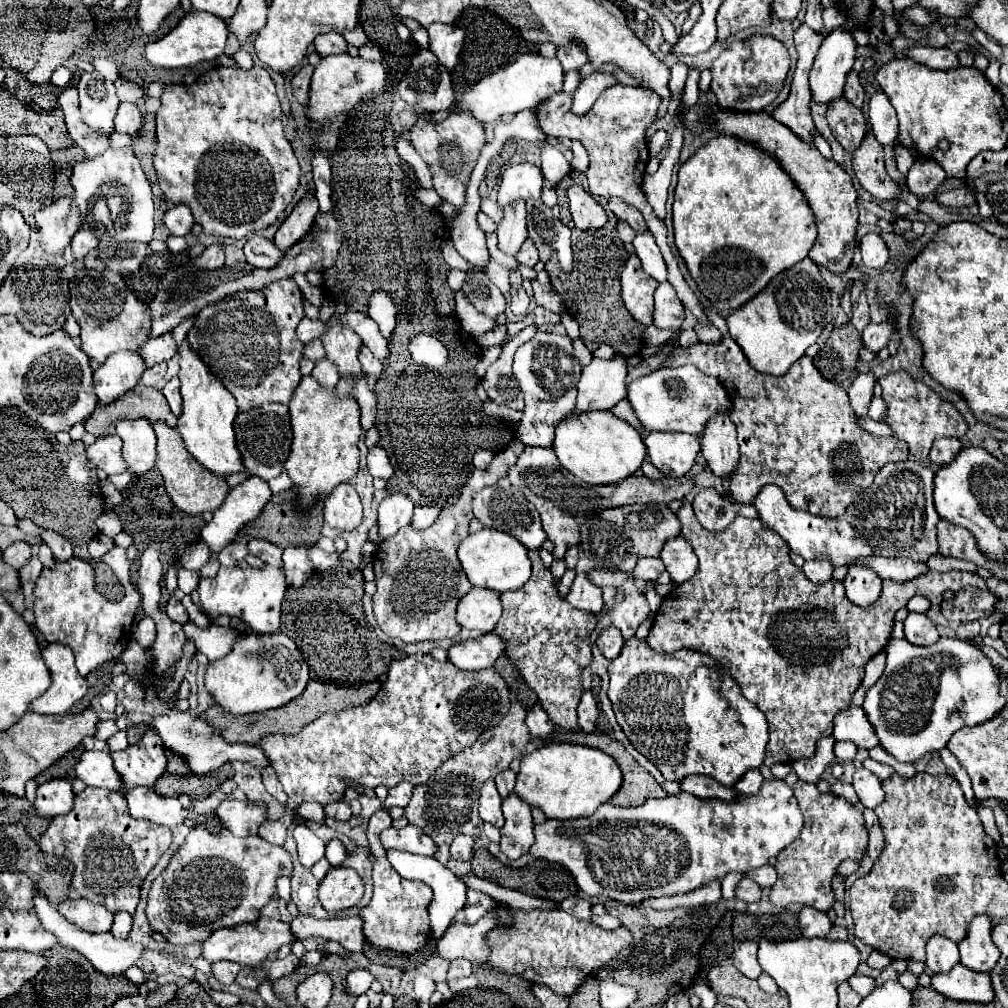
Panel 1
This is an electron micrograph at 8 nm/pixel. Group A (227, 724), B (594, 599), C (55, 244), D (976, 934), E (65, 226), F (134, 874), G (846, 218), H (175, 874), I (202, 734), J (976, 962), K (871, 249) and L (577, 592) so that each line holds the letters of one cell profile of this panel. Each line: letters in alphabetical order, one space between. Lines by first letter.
A
B L
C E
D J
F
G
H
I
K

